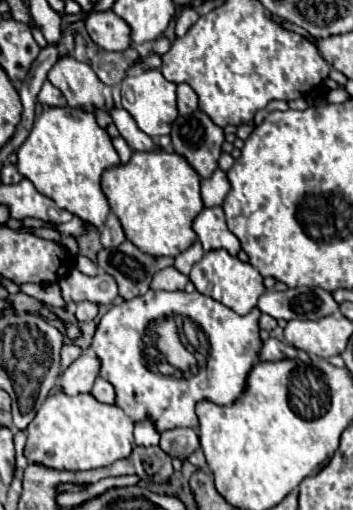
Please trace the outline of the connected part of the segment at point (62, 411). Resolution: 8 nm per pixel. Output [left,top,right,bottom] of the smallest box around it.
[24,391,134,471]

